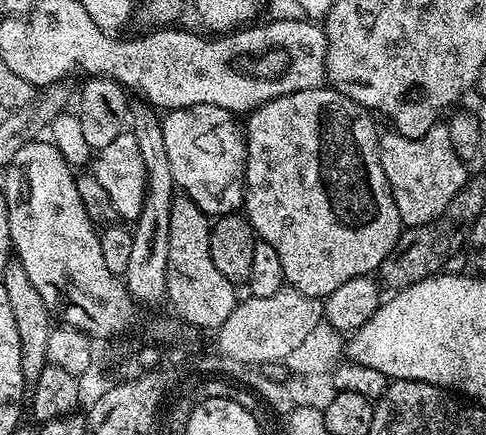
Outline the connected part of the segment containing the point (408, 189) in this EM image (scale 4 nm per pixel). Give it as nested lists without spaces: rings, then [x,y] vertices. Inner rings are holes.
[[[442,122],[432,125],[427,132],[423,131],[415,140],[401,131],[383,131],[378,138],[378,157],[396,202],[396,210],[406,228],[418,228],[421,224],[435,220],[448,206],[448,202],[456,198],[468,179],[467,165],[456,158],[456,150],[452,150],[452,138]]]

